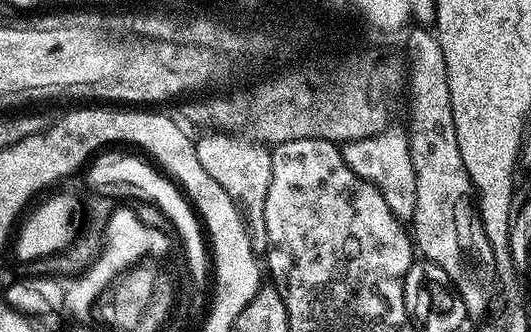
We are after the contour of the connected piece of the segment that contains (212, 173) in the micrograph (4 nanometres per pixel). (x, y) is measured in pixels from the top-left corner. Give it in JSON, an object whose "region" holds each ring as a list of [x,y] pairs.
{"region":[[[208,131],[195,140],[195,149],[201,167],[209,174],[209,178],[214,178],[221,190],[225,190],[225,194],[229,194],[231,201],[239,207],[252,250],[263,254],[269,247],[265,226],[265,198],[269,198],[269,182],[273,178],[271,153],[266,147],[263,149],[261,145],[251,140],[242,140],[241,137],[239,134]]]}

